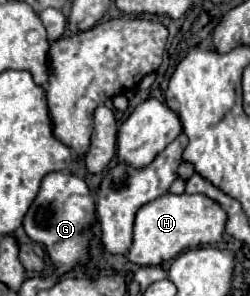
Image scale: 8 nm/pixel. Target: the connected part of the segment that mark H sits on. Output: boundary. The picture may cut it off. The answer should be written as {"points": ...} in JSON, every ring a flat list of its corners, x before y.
{"points":[[181,193,181,195,161,195,151,203,143,205,135,217,133,245,129,249,129,261,137,265,161,265,185,249,199,245,219,243,225,231,227,213,221,205,203,193]]}

